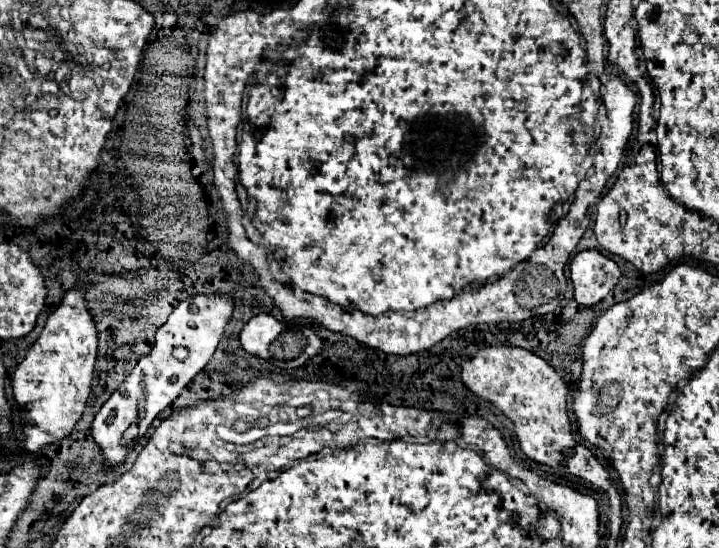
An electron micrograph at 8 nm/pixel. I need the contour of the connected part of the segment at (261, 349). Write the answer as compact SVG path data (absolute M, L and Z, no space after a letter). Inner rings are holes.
M263 312L263 314L257 314L255 318L251 318L247 322L247 326L243 328L241 336L239 336L239 342L241 342L241 348L253 356L259 356L259 358L265 358L265 360L271 361L274 365L281 369L288 369L292 365L295 368L295 361L276 361L269 352L269 346L271 342L285 330L285 324L279 322L277 318L273 318L271 314Z

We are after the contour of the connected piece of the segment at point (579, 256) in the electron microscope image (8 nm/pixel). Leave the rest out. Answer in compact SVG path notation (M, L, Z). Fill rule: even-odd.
M599 250L577 252L571 260L571 282L575 286L575 300L581 306L593 306L603 300L619 276L619 266Z

